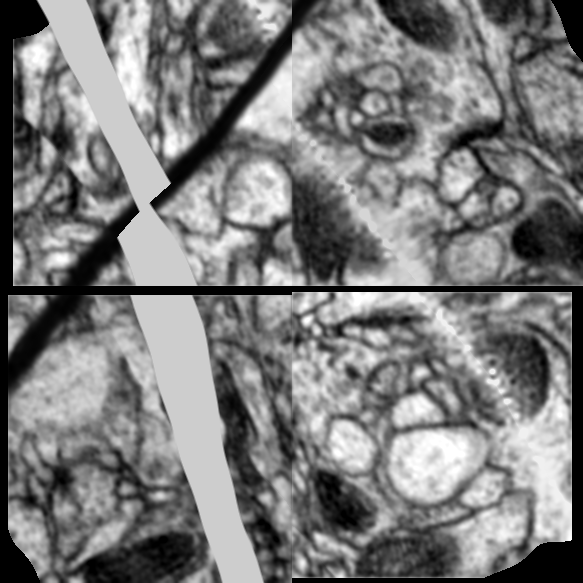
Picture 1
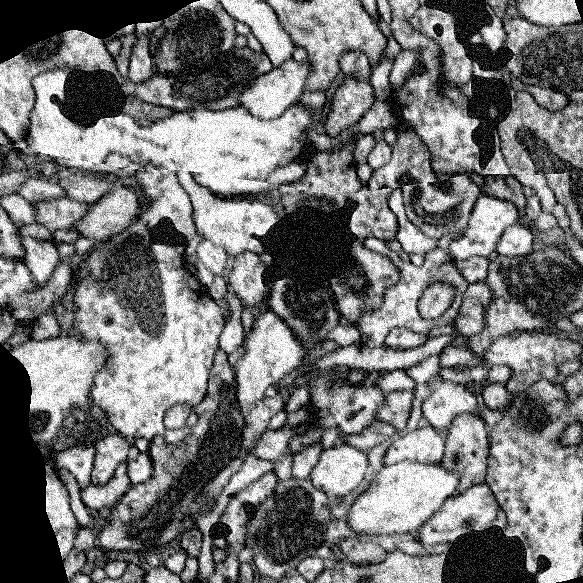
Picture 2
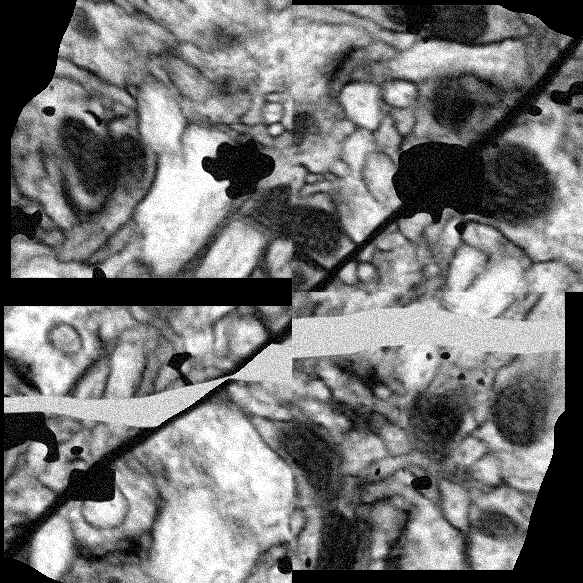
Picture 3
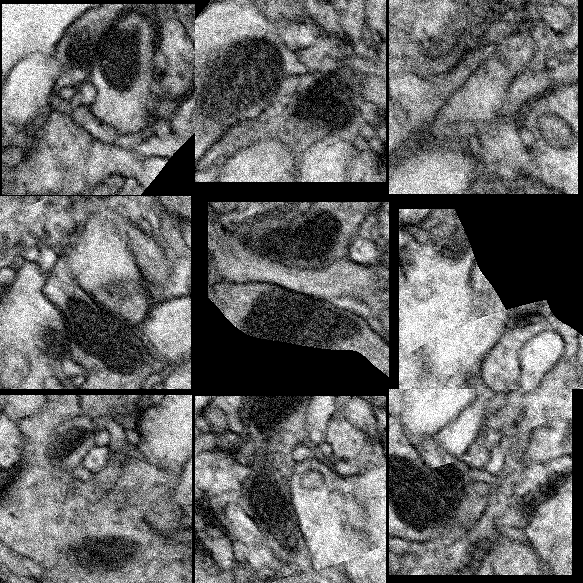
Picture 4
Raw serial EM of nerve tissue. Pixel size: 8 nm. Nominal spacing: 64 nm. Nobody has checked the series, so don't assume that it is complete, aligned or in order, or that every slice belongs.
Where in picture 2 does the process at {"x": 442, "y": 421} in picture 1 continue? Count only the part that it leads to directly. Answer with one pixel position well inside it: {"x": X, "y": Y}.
{"x": 425, "y": 445}

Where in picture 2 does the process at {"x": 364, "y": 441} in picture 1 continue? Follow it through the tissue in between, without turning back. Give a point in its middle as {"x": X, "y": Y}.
{"x": 341, "y": 468}

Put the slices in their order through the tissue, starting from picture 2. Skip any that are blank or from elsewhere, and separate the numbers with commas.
2, 3, 4, 1

